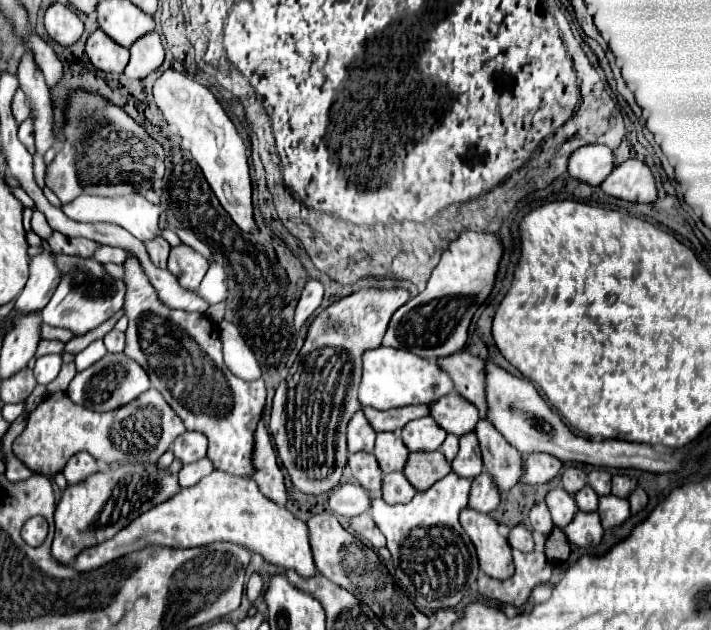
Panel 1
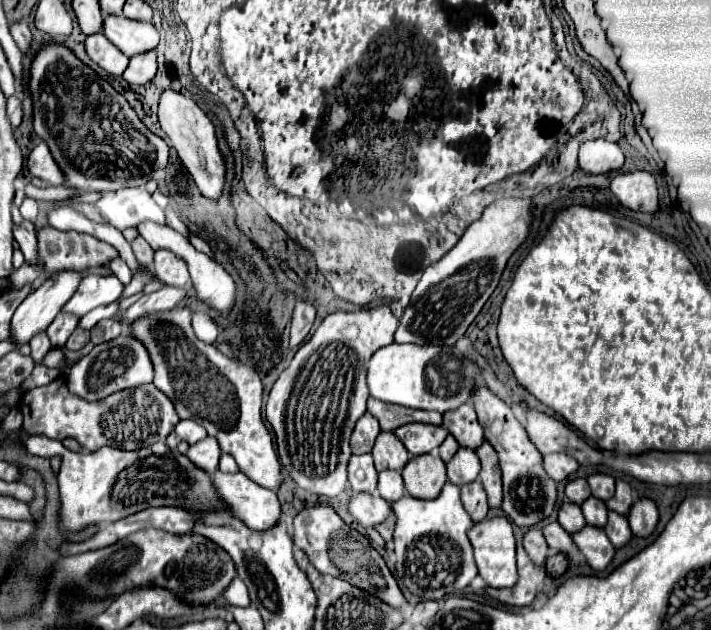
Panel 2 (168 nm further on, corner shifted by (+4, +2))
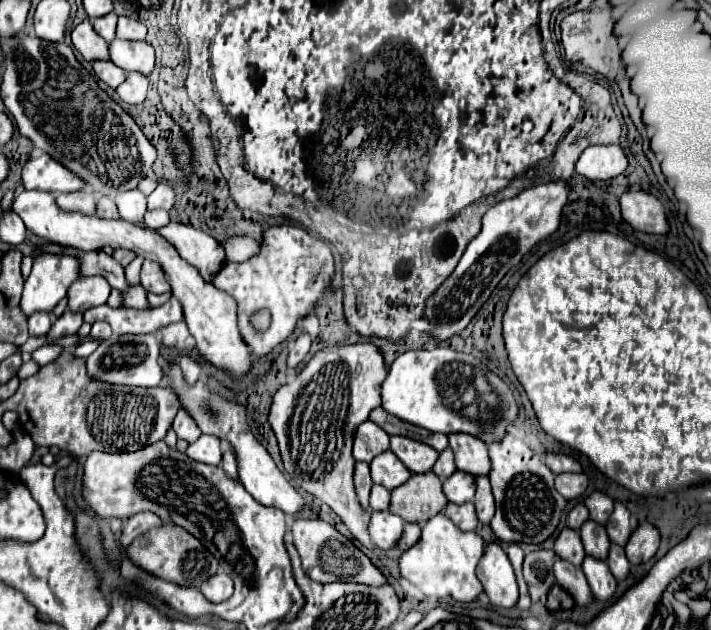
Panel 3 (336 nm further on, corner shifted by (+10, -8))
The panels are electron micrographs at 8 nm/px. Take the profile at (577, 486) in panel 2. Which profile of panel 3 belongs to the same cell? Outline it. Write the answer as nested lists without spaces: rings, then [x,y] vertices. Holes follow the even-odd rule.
[[[579,502],[579,504],[575,504],[575,506],[571,508],[571,512],[567,514],[567,526],[577,530],[587,518],[589,518],[589,510],[587,510],[587,506],[585,506],[583,502]]]

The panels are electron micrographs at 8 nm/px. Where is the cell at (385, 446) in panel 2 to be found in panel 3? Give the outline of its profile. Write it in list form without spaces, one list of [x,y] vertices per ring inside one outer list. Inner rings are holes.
[[[391,450],[379,454],[371,462],[371,478],[373,478],[373,482],[385,486],[387,490],[393,490],[393,488],[401,486],[403,482],[407,482],[409,476],[411,476],[411,472],[403,466],[403,462]]]

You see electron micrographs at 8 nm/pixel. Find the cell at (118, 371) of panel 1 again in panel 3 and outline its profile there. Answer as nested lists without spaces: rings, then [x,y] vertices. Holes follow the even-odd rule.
[[[113,334],[109,340],[101,342],[99,348],[87,358],[87,374],[89,378],[97,378],[107,384],[123,384],[123,386],[141,386],[153,388],[161,382],[161,344],[153,334]]]

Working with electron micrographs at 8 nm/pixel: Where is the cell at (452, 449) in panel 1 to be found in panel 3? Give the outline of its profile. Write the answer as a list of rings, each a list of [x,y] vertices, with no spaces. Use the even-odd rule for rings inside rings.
[[[445,448],[445,450],[439,454],[439,458],[437,458],[435,466],[433,466],[433,472],[437,472],[441,480],[445,480],[447,476],[451,476],[451,474],[455,472],[455,462],[453,462],[453,452],[451,452],[451,448]]]

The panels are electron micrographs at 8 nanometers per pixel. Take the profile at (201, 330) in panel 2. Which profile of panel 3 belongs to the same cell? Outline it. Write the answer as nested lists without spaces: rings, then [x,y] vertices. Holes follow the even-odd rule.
[[[184,353],[180,357],[179,364],[187,383],[195,384],[201,372],[201,362],[197,359],[192,359],[192,356],[188,353]]]

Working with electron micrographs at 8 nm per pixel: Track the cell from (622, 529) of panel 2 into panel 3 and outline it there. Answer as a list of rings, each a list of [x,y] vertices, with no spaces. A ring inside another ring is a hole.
[[[611,544],[607,564],[609,564],[615,578],[625,578],[627,572],[629,572],[629,560],[625,556],[625,550],[621,546],[617,546],[617,544]]]

